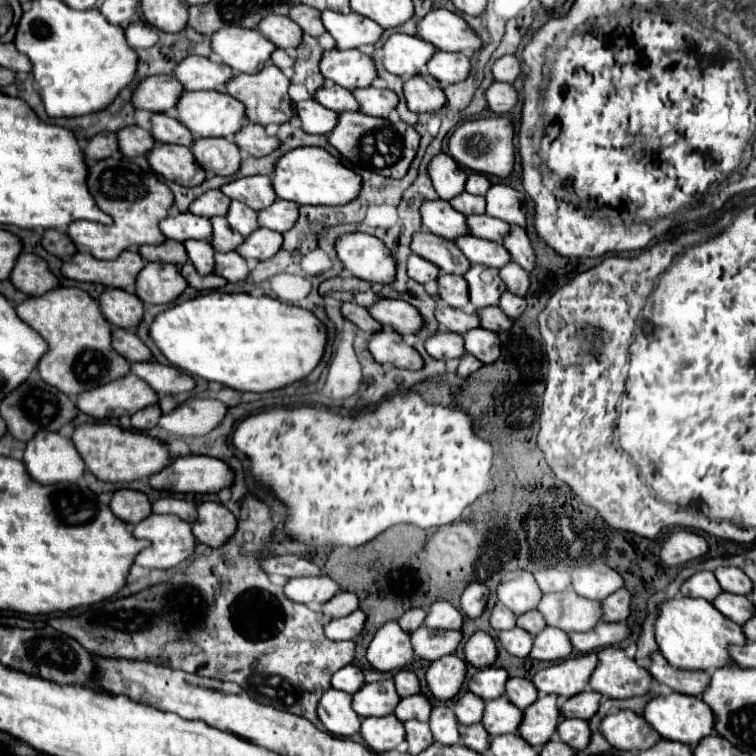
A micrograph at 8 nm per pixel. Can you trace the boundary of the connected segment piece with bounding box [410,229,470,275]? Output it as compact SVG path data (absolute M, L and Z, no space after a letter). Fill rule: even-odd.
M416 231L410 241L412 253L420 255L422 259L428 259L436 267L440 267L442 273L454 273L462 275L470 267L470 261L460 253L454 241L446 241L444 237L436 237L430 231Z

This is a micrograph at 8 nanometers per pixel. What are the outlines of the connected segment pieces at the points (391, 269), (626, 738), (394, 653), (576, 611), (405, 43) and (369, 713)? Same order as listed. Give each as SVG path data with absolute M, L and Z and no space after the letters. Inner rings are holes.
M344 233L334 243L336 255L344 269L364 281L392 283L396 273L396 263L386 249L386 245L368 233Z
M616 711L608 713L600 721L600 733L604 733L604 739L610 741L612 747L624 749L624 751L644 751L650 749L660 735L654 727L650 727L642 715L636 715L634 711Z
M396 621L384 623L372 637L368 651L368 663L378 671L394 671L412 661L412 645L406 631Z
M572 589L560 593L544 593L536 607L546 625L558 627L566 633L588 631L600 621L600 603L576 595Z
M394 33L382 45L382 63L386 71L408 79L424 71L434 51L436 47L422 41L420 37Z
M392 679L368 683L358 689L356 695L352 695L352 709L364 719L364 717L384 717L394 711L400 697L394 689Z

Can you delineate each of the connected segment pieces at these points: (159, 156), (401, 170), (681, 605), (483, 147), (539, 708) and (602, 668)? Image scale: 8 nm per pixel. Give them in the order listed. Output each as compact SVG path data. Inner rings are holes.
M156 143L146 159L158 175L168 181L176 181L178 185L196 187L206 179L204 169L196 163L190 147Z
M346 111L338 115L334 131L328 135L330 145L344 155L354 167L368 169L372 173L400 179L406 175L420 143L418 131L404 121L390 121L382 117L368 117L362 111Z
M674 597L658 605L658 617L654 621L654 637L660 653L680 669L706 669L714 671L730 663L728 645L744 645L746 637L734 621L726 619L710 601L694 597Z
M490 117L490 119L478 119L478 121L466 121L458 125L450 139L448 139L448 151L450 155L464 167L470 167L484 175L496 175L496 177L508 177L514 167L514 129L508 119L504 117Z
M540 695L530 707L522 711L518 735L534 749L540 749L556 731L558 717L558 695Z
M604 647L598 653L598 665L588 681L590 689L612 699L628 699L648 691L652 675L628 659L618 647Z

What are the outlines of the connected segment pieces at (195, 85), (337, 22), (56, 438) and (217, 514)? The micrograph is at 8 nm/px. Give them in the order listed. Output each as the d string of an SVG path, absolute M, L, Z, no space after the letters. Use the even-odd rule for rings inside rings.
M190 55L176 63L172 75L188 91L224 91L224 85L232 79L234 71L228 65L210 61L208 57Z
M322 11L322 23L326 31L334 37L336 47L340 49L354 49L360 45L372 45L380 39L382 27L368 17L358 13L336 13L336 11Z
M40 431L24 449L24 465L28 475L42 483L74 483L82 477L86 465L68 437L52 431Z
M200 503L196 507L196 521L192 523L194 537L208 547L222 547L236 529L236 517L222 503Z

